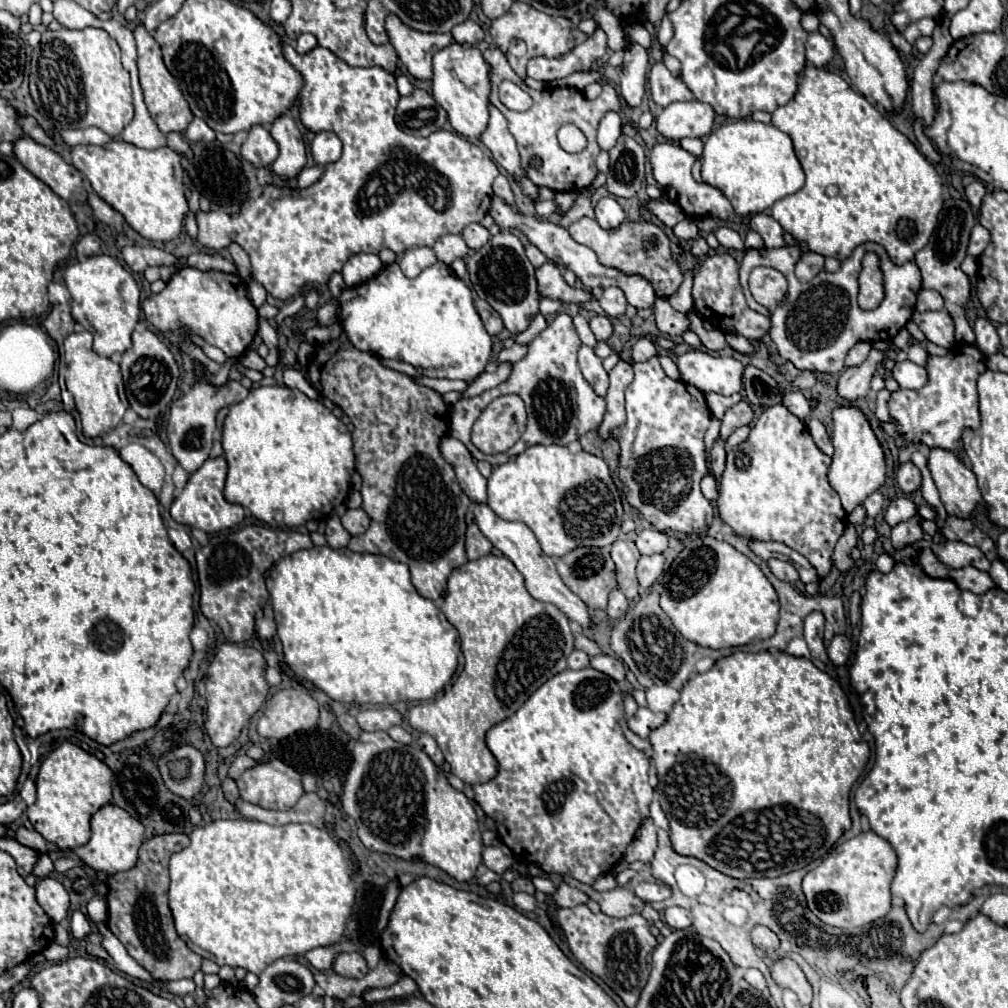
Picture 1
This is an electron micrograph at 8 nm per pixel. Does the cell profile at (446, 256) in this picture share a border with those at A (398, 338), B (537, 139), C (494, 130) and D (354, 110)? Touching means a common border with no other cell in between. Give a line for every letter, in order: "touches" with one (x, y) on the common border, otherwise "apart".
A: touches (443, 262)
B: apart
C: apart
D: touches (444, 234)

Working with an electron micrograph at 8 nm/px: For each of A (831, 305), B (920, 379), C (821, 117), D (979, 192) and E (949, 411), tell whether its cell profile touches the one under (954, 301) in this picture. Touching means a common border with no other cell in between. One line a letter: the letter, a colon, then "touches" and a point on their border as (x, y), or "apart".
A: touches (919, 272)
B: apart
C: touches (933, 231)
D: touches (971, 205)
E: touches (966, 343)

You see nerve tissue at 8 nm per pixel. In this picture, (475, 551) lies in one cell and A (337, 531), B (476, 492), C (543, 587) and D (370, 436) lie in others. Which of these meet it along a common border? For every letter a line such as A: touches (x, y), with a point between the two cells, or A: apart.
A: apart
B: apart
C: touches (484, 534)
D: touches (464, 543)

